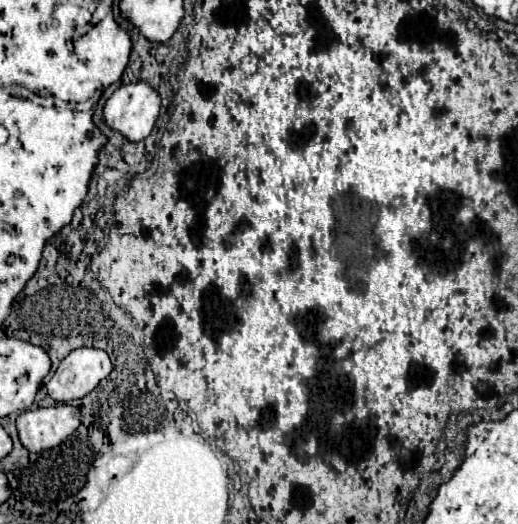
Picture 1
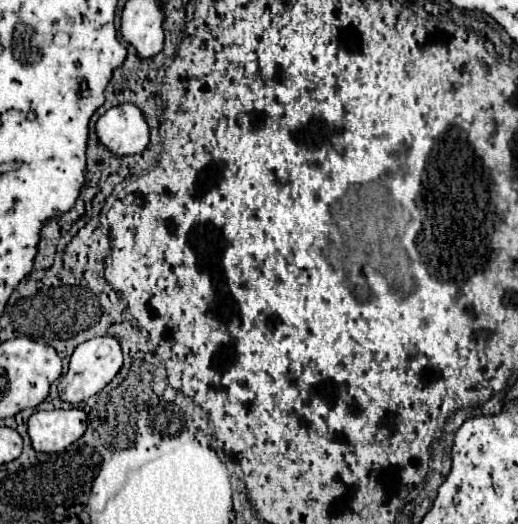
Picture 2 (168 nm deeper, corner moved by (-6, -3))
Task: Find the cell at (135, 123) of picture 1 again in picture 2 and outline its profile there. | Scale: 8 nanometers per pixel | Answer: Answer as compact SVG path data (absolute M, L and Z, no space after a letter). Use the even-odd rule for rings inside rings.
M123 103L103 113L95 133L99 143L117 157L141 153L149 143L149 125L133 103Z

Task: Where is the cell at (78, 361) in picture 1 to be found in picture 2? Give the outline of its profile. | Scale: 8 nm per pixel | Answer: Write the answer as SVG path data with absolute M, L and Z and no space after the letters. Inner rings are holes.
M105 335L105 337L95 337L89 339L85 343L81 343L73 355L71 355L71 363L69 363L69 371L67 375L61 379L59 383L59 397L67 403L81 403L89 397L93 397L95 393L99 393L121 369L123 365L123 353L121 353L121 343L117 337Z

